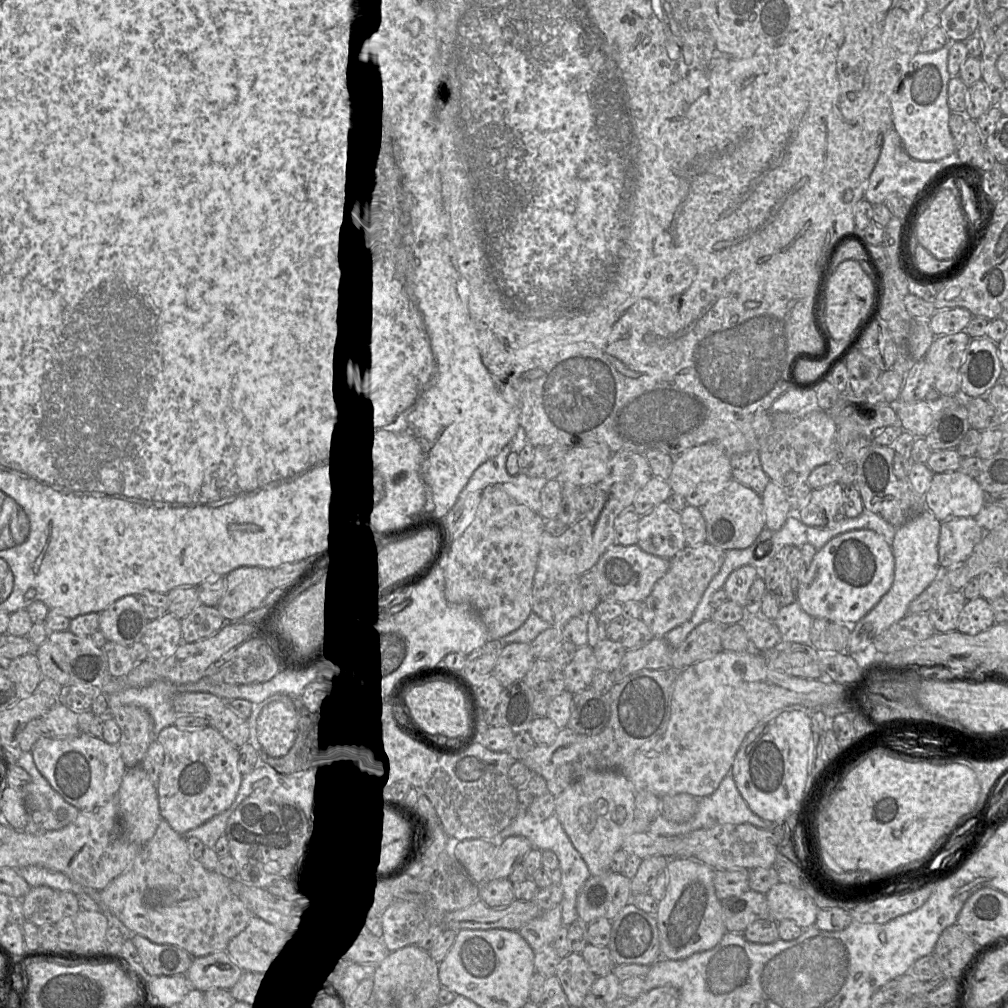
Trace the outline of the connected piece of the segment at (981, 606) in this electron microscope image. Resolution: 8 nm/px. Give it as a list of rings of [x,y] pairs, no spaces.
[[[978,597],[965,603],[959,616],[956,631],[967,635],[976,635],[994,624],[990,601]]]

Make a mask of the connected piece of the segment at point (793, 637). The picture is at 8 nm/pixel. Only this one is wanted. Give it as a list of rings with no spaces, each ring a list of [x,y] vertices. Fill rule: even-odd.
[[[796,601],[780,607],[774,624],[779,630],[782,642],[809,644],[813,620]]]

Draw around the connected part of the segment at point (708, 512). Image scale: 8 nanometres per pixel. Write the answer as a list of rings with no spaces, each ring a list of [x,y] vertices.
[[[734,479],[701,508],[701,513],[705,520],[707,543],[723,551],[748,548],[765,529],[761,496]]]

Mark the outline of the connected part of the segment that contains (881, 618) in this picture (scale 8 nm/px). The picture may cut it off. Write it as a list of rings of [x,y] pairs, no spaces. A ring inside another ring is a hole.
[[[925,510],[901,527],[898,527],[891,544],[894,560],[894,580],[889,591],[855,625],[846,646],[846,653],[862,652],[883,634],[890,626],[908,614],[909,605],[942,572],[938,557],[938,541],[941,521]]]

